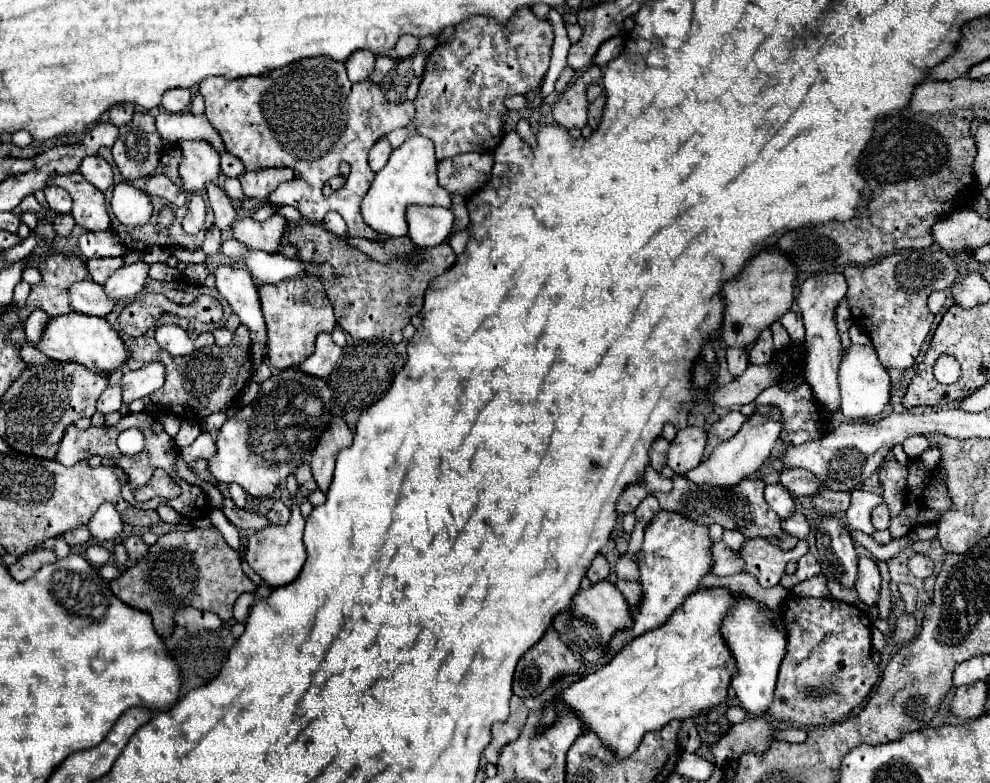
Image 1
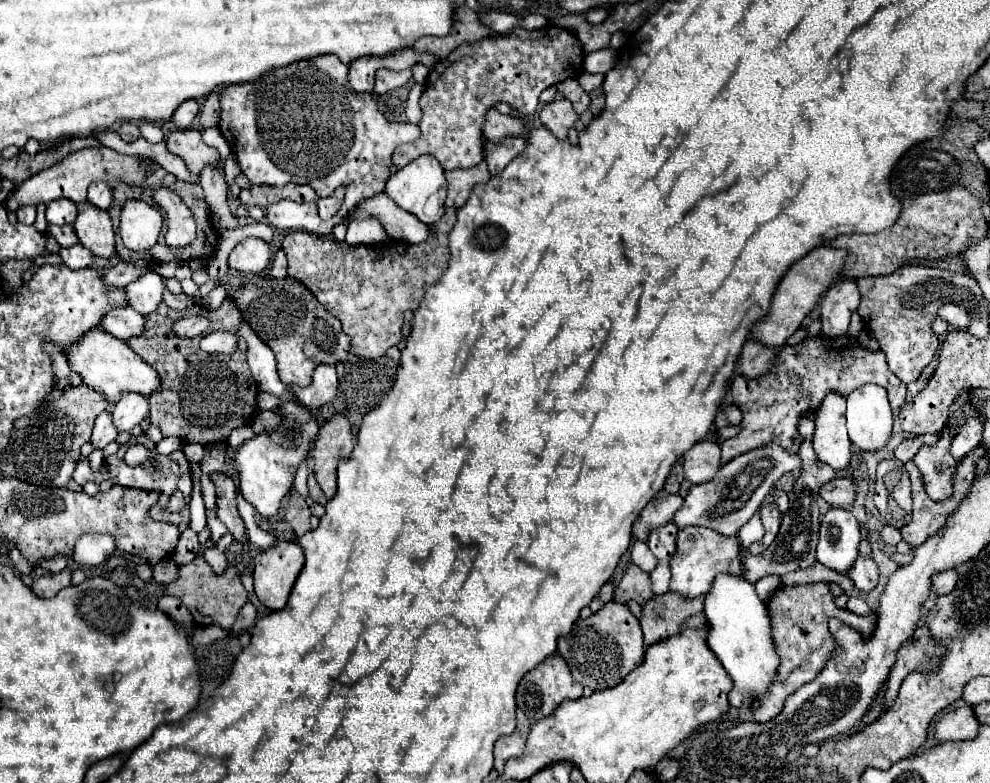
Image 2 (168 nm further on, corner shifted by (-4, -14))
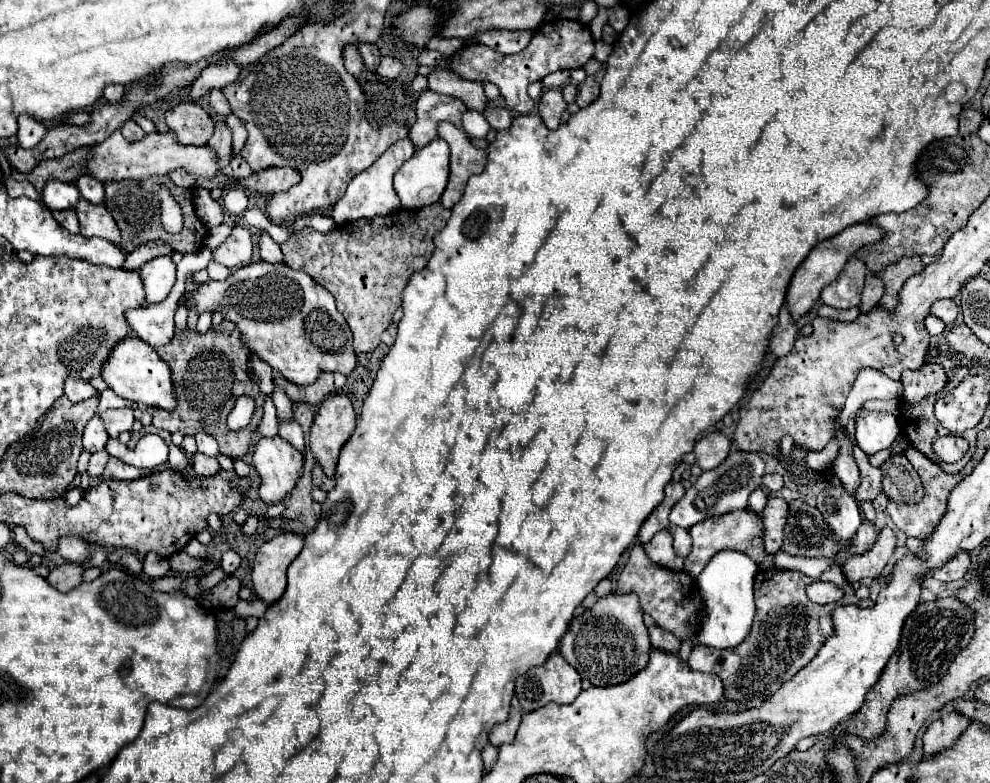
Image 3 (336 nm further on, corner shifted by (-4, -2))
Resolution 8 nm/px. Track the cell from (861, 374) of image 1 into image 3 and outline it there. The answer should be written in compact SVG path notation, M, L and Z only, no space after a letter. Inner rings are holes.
M858 410L856 418L856 444L870 456L878 450L892 446L896 436L900 434L898 418L888 412L872 412L872 410Z

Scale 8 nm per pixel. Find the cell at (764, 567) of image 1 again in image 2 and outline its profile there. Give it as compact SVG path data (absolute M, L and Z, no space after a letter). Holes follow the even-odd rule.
M766 576L766 578L758 580L754 586L756 586L758 596L766 602L766 600L774 594L774 590L780 586L780 578L778 578L778 576Z

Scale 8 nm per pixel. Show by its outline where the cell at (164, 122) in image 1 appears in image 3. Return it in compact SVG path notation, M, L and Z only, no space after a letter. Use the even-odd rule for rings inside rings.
M110 84L108 88L104 88L104 98L106 98L108 102L122 102L122 98L124 98L122 92L126 92L124 86L114 86L114 84Z

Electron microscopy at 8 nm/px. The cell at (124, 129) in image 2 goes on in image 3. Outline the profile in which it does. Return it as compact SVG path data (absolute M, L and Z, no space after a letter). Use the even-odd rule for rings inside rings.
M128 120L128 122L120 128L120 132L122 132L122 136L124 136L126 140L130 140L130 142L136 142L136 140L140 140L140 138L144 136L144 130L142 130L134 120Z

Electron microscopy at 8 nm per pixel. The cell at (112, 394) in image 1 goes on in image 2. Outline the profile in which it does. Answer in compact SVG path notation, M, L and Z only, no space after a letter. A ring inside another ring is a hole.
M102 412L96 422L94 422L94 430L92 430L92 436L90 436L90 444L92 448L98 448L102 450L106 444L114 442L118 436L114 424L112 424L112 416L108 412Z

